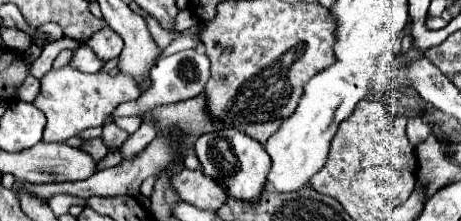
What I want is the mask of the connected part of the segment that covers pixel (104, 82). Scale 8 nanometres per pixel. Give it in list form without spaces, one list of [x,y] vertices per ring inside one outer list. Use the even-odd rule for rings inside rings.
[[[71,64],[59,68],[59,70],[51,70],[41,78],[41,92],[33,102],[47,116],[43,142],[63,142],[67,138],[79,136],[87,128],[103,126],[109,120],[115,122],[119,128],[127,130],[129,134],[133,134],[139,128],[141,118],[135,118],[135,116],[121,118],[121,116],[113,116],[113,112],[115,112],[117,104],[135,100],[139,96],[141,96],[141,92],[139,92],[135,80],[131,80],[131,74],[117,74],[117,78],[113,78],[107,72],[83,74],[83,72],[77,72],[77,68],[73,68]]]

